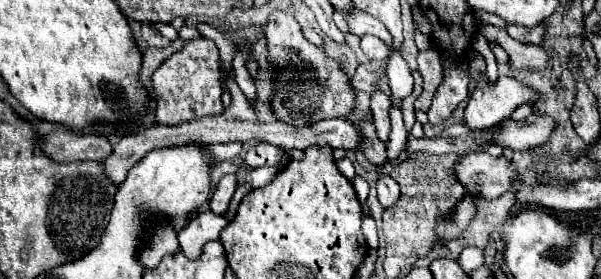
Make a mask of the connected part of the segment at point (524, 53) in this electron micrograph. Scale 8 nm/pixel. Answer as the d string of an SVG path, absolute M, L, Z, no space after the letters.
M486 24L482 26L482 34L492 40L492 42L498 42L510 56L510 64L516 66L518 70L522 72L528 72L528 70L542 70L546 68L546 52L542 50L540 44L526 44L526 42L520 42L520 40L514 40L510 38L502 28L496 28L492 24Z

